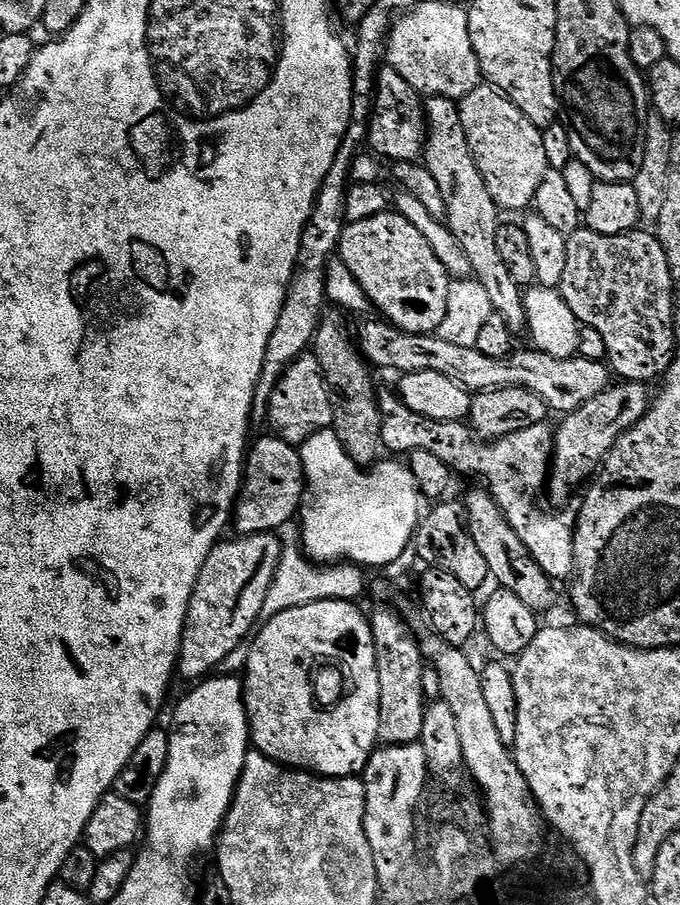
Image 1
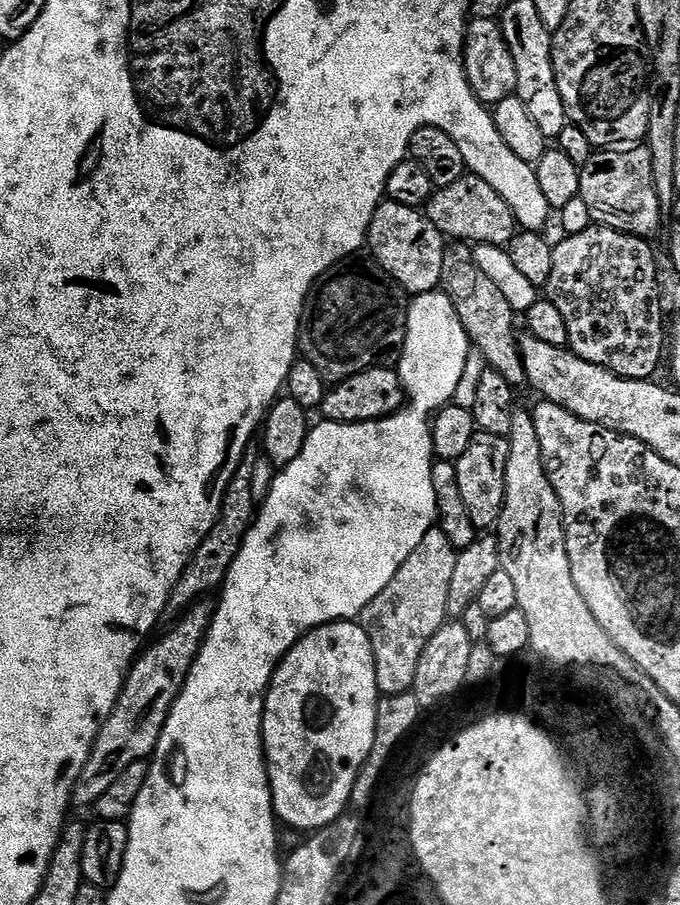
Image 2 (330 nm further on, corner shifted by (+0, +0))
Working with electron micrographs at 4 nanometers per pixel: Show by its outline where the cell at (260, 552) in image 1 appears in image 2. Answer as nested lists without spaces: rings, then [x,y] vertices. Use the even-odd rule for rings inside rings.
[[[208,602],[193,604],[161,640],[153,639],[132,661],[132,669],[124,680],[118,702],[96,735],[96,746],[82,774],[76,779],[72,791],[75,807],[91,809],[96,800],[102,798],[102,793],[117,780],[118,774],[130,766],[130,762],[148,760],[155,753],[170,710],[180,697],[180,687],[184,685],[188,671],[196,665],[196,655],[208,634],[214,608],[211,603],[204,603]]]

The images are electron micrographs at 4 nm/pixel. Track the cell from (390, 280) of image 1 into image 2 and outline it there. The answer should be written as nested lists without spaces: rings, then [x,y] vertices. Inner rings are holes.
[[[385,199],[374,210],[366,248],[371,259],[380,265],[382,271],[390,274],[409,294],[434,292],[440,288],[442,258],[446,251],[446,237],[430,222],[421,209],[398,206],[398,202]]]

